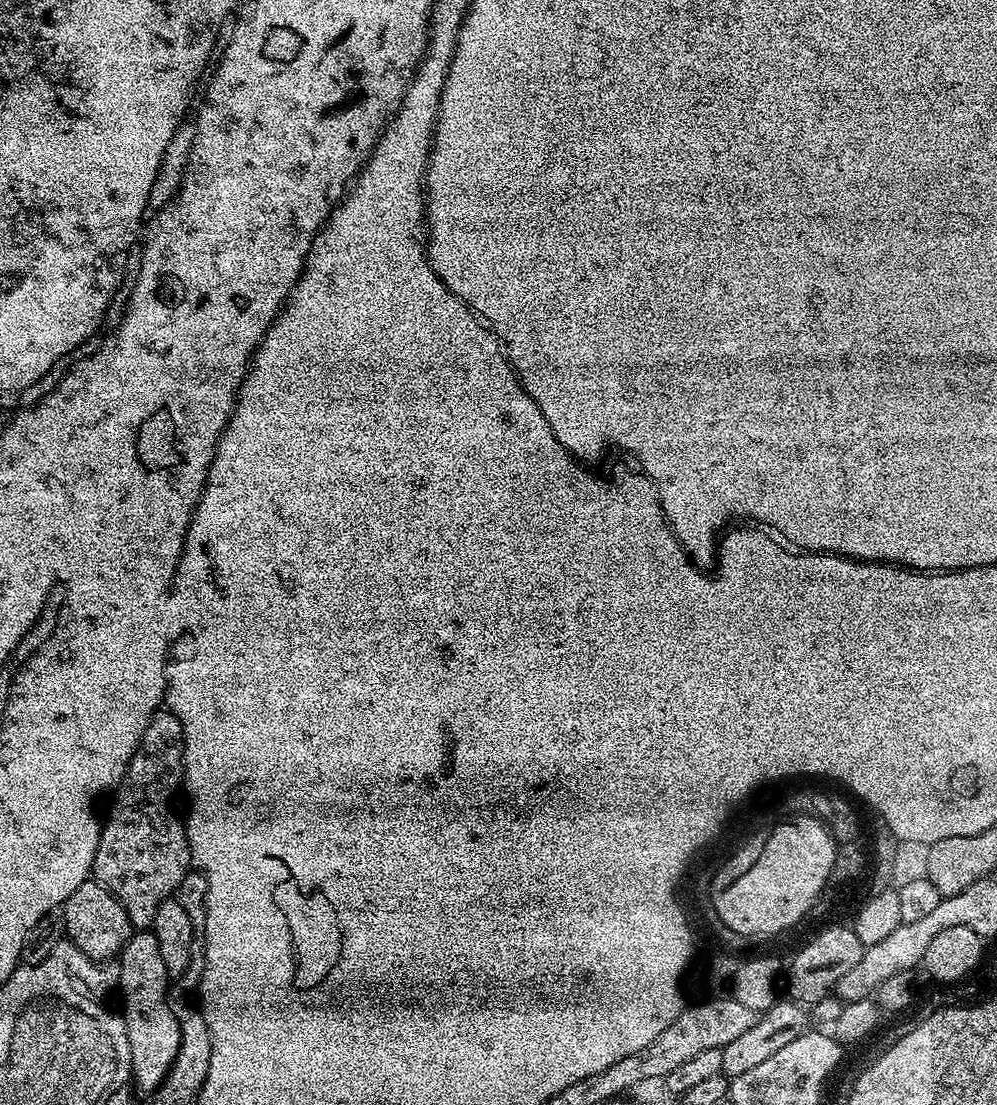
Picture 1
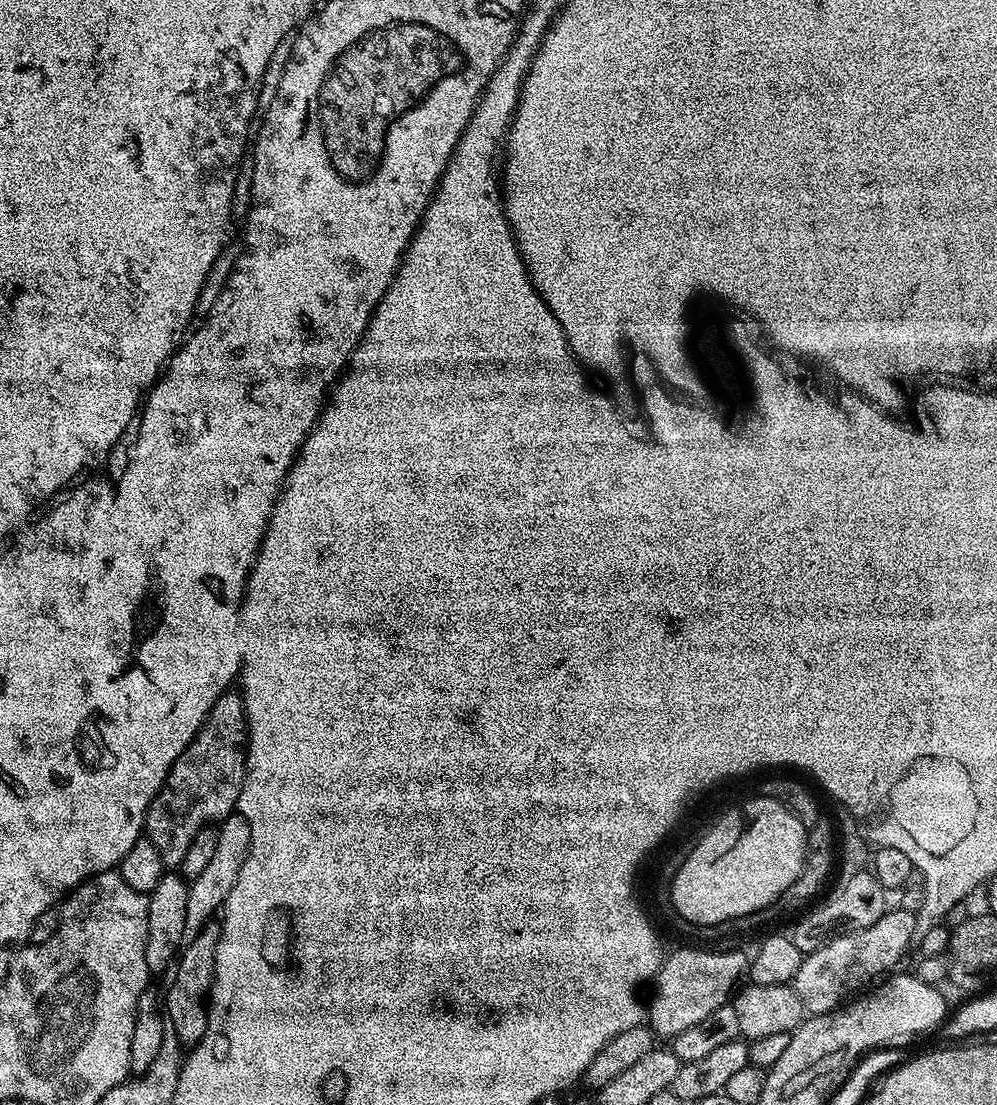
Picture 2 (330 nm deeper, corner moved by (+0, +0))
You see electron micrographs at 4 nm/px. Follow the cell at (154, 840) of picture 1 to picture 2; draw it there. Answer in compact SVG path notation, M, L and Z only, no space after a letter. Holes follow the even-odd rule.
M236 690L223 692L190 746L186 746L173 762L144 819L143 835L154 842L158 854L162 854L165 869L179 869L198 830L215 825L236 812L238 794L244 785L247 742L248 723L243 695Z

